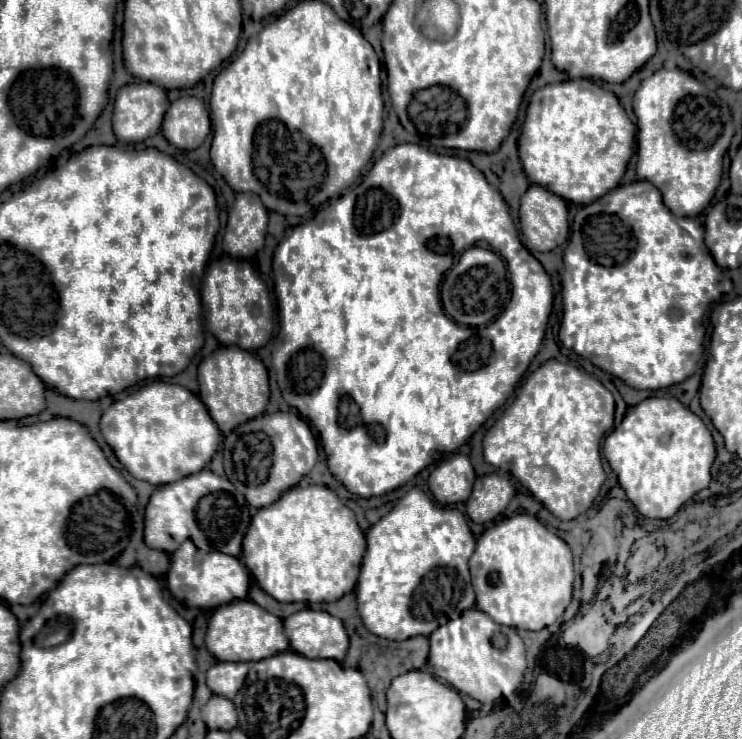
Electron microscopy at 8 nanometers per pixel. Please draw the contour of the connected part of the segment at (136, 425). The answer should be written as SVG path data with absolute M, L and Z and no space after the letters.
M161 379L113 402L103 412L99 428L125 470L133 478L145 480L153 486L171 484L203 470L217 452L221 438L205 404L193 392Z

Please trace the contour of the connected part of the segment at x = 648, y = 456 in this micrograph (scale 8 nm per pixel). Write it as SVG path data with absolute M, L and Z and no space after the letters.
M647 398L629 408L623 422L605 438L603 454L613 472L619 476L621 488L633 506L647 518L671 518L691 496L707 488L711 482L711 464L715 460L715 442L703 420L683 406L677 398Z

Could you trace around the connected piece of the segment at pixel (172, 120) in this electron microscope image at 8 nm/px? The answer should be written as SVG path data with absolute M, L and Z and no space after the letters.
M183 96L171 102L163 120L163 136L169 144L181 150L195 150L203 144L209 132L211 122L201 100Z

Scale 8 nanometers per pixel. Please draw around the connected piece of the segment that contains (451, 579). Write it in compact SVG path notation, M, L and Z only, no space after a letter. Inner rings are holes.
M411 488L393 506L393 510L377 524L373 524L367 532L367 552L363 556L363 566L355 588L357 608L367 630L387 640L407 640L419 634L429 636L439 626L437 614L433 610L433 602L437 602L439 598L451 598L451 618L457 618L463 608L471 606L471 600L475 606L475 594L473 588L469 588L471 578L467 566L473 550L475 538L467 526L465 516L455 508L443 508L435 504L419 488ZM445 586L455 586L455 598L453 592L445 590Z

